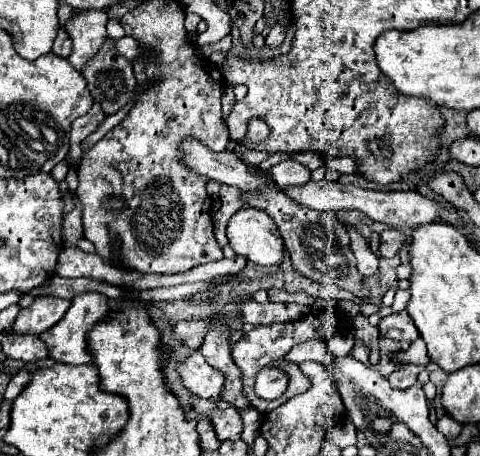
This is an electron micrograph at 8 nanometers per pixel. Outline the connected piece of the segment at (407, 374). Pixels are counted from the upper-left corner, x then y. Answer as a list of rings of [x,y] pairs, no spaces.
[[[401,364],[401,370],[391,374],[389,384],[397,390],[407,390],[409,386],[413,386],[413,382],[417,382],[417,374],[421,370],[423,366],[417,366],[417,364]]]

